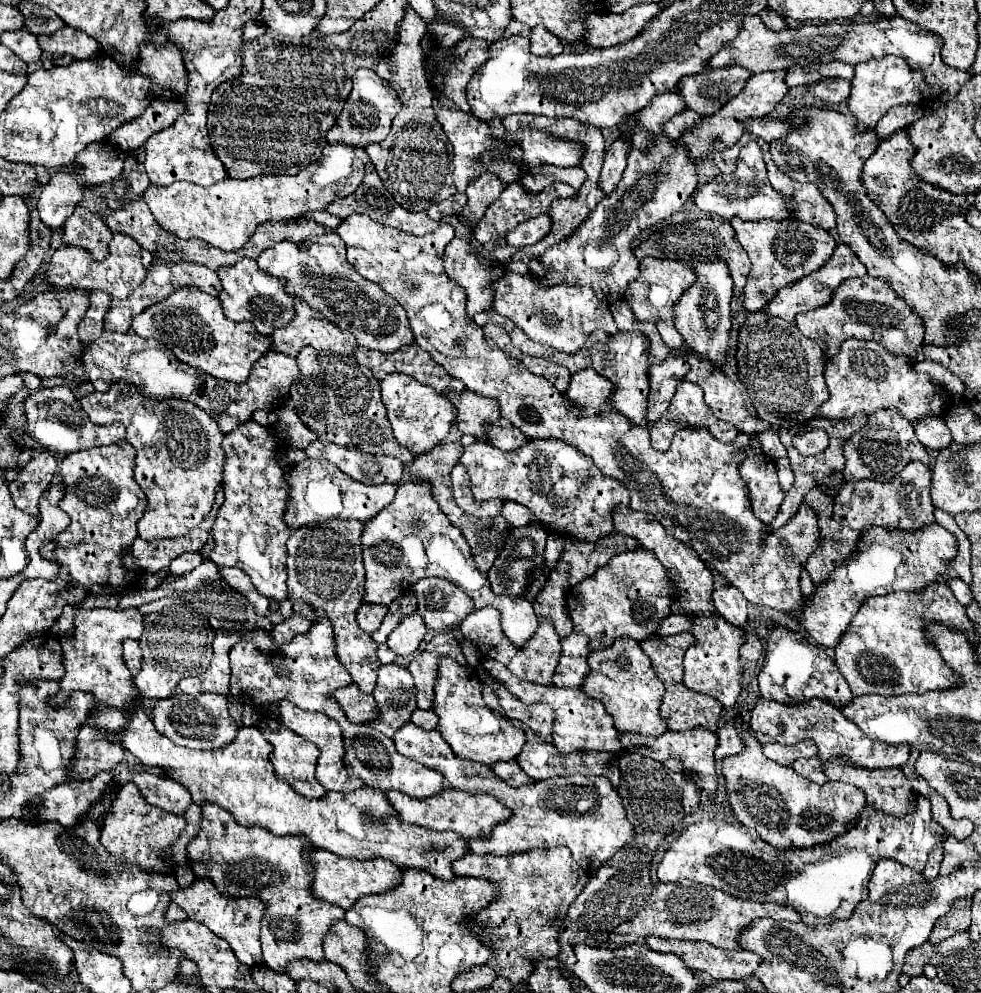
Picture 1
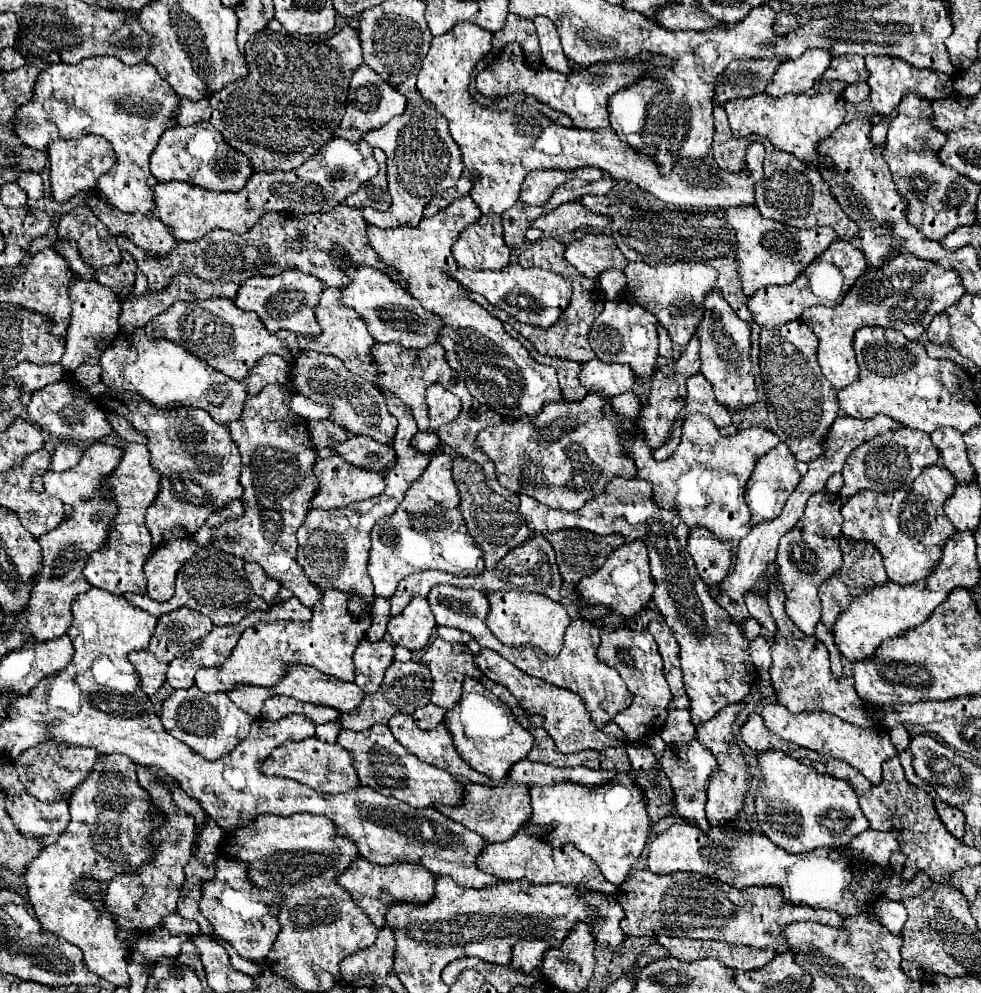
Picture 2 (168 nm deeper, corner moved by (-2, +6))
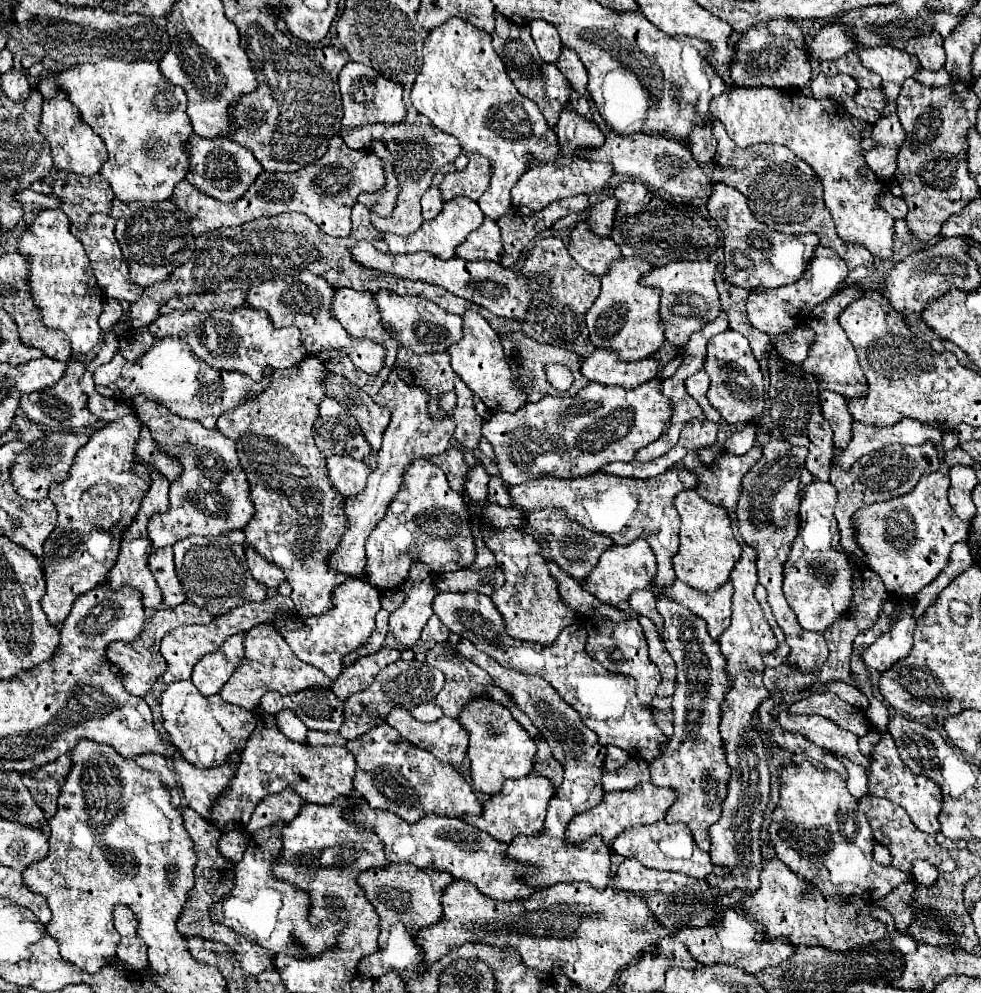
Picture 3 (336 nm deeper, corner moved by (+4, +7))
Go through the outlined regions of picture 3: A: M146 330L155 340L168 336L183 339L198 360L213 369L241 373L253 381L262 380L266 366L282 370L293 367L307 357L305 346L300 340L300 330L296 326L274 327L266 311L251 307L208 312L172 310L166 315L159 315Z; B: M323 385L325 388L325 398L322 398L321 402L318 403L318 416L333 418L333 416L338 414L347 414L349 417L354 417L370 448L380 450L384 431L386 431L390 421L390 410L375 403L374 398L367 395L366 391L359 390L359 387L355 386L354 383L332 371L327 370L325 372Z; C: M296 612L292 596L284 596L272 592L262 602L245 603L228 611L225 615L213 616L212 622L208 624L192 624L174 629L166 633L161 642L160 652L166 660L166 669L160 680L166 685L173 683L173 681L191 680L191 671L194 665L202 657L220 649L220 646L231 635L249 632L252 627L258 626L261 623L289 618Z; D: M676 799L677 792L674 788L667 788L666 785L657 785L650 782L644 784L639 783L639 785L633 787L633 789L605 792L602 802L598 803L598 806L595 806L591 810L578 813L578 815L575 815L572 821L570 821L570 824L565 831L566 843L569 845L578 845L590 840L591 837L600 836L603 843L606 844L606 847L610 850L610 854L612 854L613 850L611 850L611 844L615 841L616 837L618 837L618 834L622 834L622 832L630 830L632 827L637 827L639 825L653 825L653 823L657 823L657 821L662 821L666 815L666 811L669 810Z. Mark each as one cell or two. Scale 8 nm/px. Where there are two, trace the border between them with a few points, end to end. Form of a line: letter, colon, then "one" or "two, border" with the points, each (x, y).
A: one
B: two, border (325, 397), (333, 398), (344, 409), (345, 413)
C: one
D: one

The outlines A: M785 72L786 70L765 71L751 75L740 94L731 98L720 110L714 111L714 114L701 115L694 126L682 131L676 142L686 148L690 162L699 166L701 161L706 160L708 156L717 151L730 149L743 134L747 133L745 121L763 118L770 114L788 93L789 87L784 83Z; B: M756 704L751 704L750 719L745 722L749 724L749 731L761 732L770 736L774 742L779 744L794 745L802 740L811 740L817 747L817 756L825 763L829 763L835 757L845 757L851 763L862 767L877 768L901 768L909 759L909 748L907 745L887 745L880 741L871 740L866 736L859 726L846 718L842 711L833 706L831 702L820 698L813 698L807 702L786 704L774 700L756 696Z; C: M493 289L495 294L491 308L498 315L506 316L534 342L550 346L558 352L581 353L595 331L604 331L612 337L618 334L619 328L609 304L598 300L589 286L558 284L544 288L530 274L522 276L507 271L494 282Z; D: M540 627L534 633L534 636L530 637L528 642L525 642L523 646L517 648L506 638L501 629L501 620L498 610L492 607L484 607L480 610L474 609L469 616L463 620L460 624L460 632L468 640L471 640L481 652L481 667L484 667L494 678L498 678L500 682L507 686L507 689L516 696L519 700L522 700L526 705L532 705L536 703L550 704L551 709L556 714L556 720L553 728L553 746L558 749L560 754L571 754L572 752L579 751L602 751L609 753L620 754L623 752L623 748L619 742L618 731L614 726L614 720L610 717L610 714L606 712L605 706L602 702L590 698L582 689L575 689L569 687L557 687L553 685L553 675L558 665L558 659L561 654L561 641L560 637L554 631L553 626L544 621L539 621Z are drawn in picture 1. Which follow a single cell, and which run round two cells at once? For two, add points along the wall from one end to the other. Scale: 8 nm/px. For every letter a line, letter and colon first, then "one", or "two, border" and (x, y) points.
A: one
B: one
C: one
D: two, border (482, 659), (490, 658), (499, 661), (515, 676), (535, 683), (552, 684)

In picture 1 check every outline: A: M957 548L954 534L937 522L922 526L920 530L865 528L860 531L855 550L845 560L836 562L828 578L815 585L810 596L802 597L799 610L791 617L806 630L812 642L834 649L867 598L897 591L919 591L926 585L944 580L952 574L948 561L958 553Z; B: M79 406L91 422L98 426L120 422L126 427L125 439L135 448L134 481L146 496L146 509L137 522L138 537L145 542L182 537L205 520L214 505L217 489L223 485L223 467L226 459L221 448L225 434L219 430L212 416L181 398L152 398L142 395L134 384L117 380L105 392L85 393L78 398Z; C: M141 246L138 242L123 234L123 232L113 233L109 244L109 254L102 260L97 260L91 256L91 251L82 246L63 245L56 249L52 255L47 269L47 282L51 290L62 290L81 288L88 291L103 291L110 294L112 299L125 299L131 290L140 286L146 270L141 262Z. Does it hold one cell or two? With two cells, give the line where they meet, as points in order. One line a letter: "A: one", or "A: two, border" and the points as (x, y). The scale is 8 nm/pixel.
A: one
B: one
C: one

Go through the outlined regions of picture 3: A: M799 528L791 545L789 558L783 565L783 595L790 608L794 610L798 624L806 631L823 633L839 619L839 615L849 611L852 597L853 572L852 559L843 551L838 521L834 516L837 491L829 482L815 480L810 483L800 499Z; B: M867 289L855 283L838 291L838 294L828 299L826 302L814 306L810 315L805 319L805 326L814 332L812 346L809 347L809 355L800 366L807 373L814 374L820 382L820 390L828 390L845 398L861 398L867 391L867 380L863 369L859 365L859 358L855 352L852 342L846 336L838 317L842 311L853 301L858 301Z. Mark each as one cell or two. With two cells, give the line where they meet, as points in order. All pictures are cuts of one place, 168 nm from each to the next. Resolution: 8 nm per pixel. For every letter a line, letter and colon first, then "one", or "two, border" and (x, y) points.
A: one
B: one

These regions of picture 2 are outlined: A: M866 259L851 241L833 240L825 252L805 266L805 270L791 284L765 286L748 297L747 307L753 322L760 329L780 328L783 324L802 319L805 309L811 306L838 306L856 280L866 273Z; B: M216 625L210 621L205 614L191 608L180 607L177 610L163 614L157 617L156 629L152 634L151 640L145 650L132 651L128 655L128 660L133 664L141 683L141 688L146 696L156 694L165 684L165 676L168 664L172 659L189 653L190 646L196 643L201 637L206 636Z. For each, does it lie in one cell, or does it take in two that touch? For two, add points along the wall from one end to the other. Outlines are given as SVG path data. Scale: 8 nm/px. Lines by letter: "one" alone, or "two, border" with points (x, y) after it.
A: one
B: one

